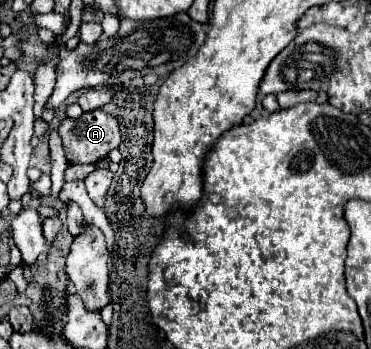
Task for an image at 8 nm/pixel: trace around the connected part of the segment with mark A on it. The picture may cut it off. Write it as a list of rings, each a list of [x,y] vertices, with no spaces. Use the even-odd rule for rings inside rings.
[[[103,110],[83,112],[77,120],[63,120],[59,136],[69,164],[95,164],[121,142],[117,118]]]

